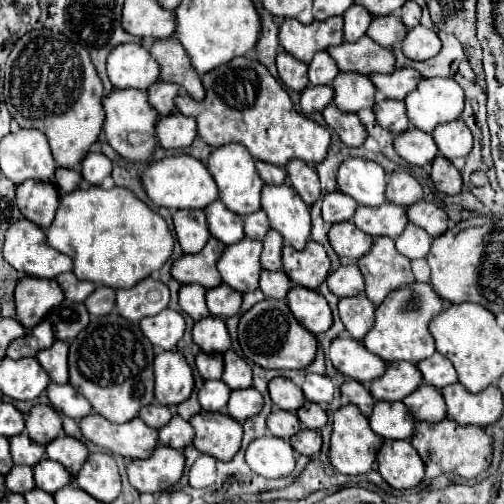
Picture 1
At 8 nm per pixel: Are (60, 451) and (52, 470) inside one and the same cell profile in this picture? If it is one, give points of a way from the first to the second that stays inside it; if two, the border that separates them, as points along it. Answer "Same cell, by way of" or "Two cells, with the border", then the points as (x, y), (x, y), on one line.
Two cells, with the border (46, 457), (52, 459), (52, 461), (58, 461), (58, 463), (62, 463), (62, 465), (64, 465), (64, 467), (72, 474), (72, 477), (74, 479)

